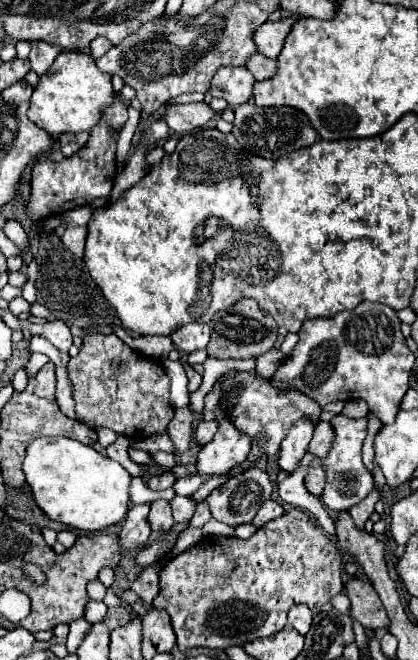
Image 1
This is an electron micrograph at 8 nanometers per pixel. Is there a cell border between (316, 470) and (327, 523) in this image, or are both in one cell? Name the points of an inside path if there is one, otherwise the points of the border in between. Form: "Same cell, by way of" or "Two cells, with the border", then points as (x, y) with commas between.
Two cells, with the border (310, 467), (310, 471), (305, 478), (305, 486), (312, 495), (320, 498)

